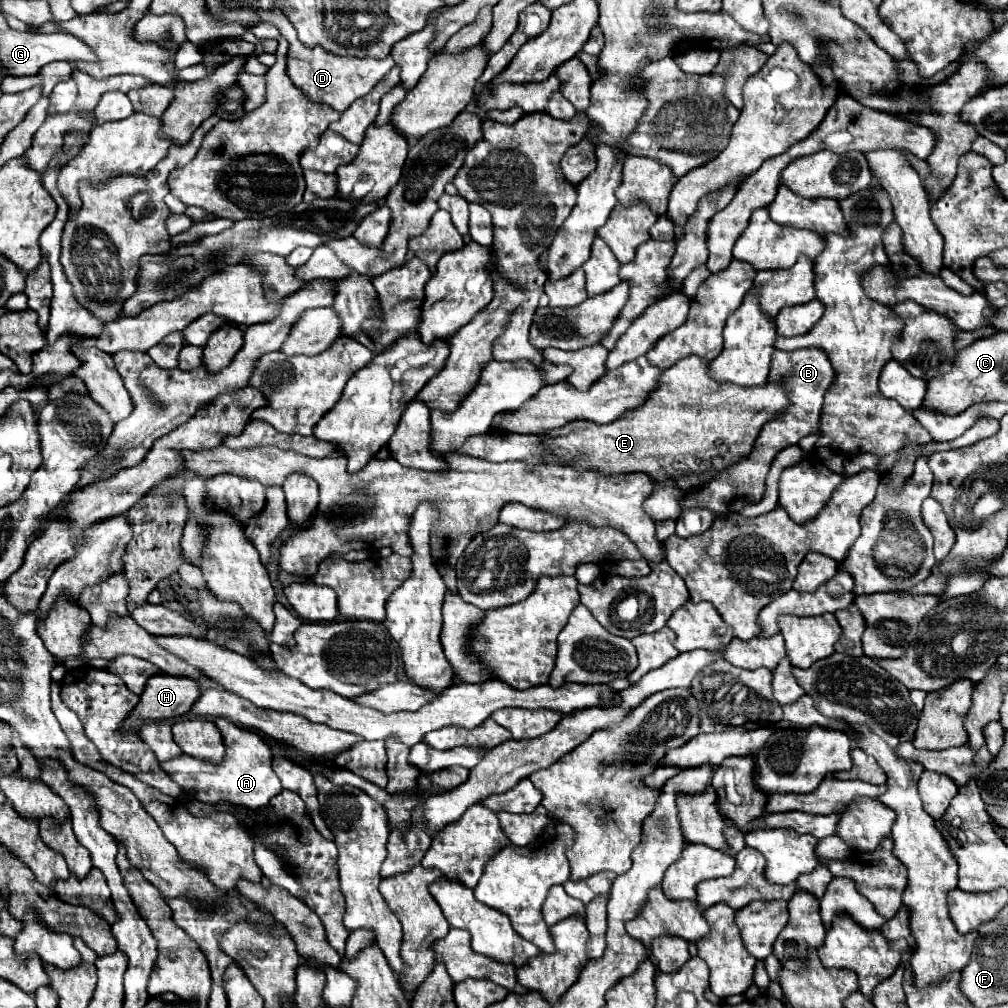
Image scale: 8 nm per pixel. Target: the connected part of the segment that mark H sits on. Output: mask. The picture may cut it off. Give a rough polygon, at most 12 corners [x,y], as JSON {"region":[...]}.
{"region":[[150,676],[124,732],[186,714],[196,680]]}

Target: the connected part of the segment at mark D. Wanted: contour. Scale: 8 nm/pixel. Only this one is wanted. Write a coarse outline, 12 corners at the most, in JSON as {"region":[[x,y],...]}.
{"region":[[258,10],[286,36],[286,74],[344,112],[392,68],[392,56],[340,58],[306,48],[286,14]]}

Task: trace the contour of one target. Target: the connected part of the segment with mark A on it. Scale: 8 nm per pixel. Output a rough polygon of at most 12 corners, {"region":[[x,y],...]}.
{"region":[[218,718],[226,760],[180,754],[162,770],[206,804],[264,808],[282,784],[272,746]]}

